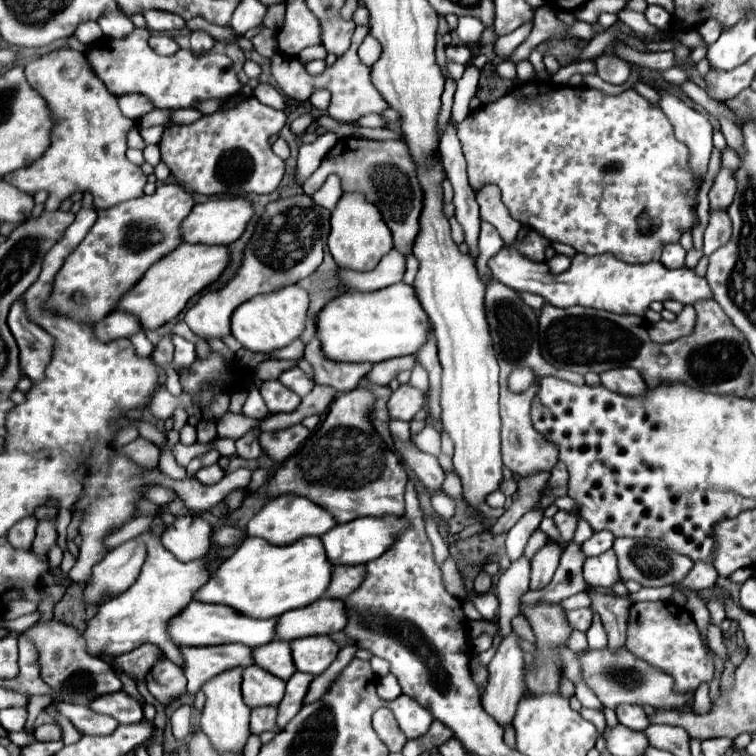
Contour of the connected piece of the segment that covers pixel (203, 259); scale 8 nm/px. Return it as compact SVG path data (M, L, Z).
M182 243L178 249L174 249L170 255L166 255L146 271L142 281L124 295L124 299L120 301L120 309L136 315L146 331L158 329L164 323L176 319L196 293L218 281L228 263L230 263L228 247Z

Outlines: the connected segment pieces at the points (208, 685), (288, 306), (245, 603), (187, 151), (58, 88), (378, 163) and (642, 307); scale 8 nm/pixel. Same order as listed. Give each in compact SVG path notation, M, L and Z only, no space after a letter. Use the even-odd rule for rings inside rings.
M226 671L226 675L216 675L214 679L206 681L200 687L206 695L200 725L202 725L202 731L210 737L212 745L218 749L218 753L226 753L226 751L242 753L246 739L250 737L250 727L248 727L250 725L250 707L246 707L246 703L242 699L240 683L242 683L242 671Z
M298 285L282 287L270 295L258 295L238 307L232 315L232 335L252 353L272 353L298 339L306 327L308 293Z
M246 537L236 553L220 563L194 599L230 605L254 619L272 619L324 597L332 579L332 569L334 565L328 561L320 537L304 537L286 547L270 545L260 537Z
M248 97L232 109L204 115L190 125L166 127L158 147L162 161L188 191L202 195L226 193L230 197L272 193L284 177L284 161L272 151L268 137L278 135L284 125L286 113L262 105L256 97Z
M64 47L64 49L52 51L48 55L42 55L30 63L26 63L26 79L36 91L42 91L42 97L48 101L48 105L54 113L56 125L52 131L52 145L36 163L32 163L30 167L24 167L20 171L14 171L10 175L4 175L4 179L8 183L12 183L14 187L28 191L28 193L36 193L40 189L46 189L49 197L45 203L45 210L48 211L56 211L60 207L60 203L76 191L94 193L94 207L96 209L108 209L108 207L114 207L122 201L140 197L144 193L146 175L142 173L142 169L138 165L130 163L126 157L126 149L128 149L126 135L132 127L138 127L140 121L128 119L122 115L116 97L110 95L106 91L106 87L90 71L84 53Z
M344 139L338 141L324 157L322 165L304 181L302 189L314 195L330 173L340 175L344 191L362 191L370 203L374 203L394 235L394 249L408 255L412 241L420 229L420 213L424 203L424 191L416 177L414 159L404 141L370 141L370 139Z
M502 247L498 255L494 255L488 261L488 267L492 271L492 277L500 283L516 289L516 291L528 291L542 295L548 303L556 307L592 307L592 309L606 309L610 313L618 315L644 315L648 305L652 301L680 301L684 305L694 305L696 301L712 299L710 285L706 283L706 277L698 277L694 269L680 267L680 269L666 269L660 261L650 263L622 263L610 253L604 255L582 255L576 253L572 265L568 271L554 275L550 273L546 263L536 263L528 257L524 257L514 247Z

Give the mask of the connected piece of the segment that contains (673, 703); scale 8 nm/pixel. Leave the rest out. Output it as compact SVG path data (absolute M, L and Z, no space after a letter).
M588 649L584 655L580 655L582 675L586 679L586 685L596 693L596 697L606 705L616 709L620 703L636 703L636 705L652 705L652 707L682 707L686 701L694 697L694 693L678 695L674 693L674 679L668 673L658 671L656 667L636 659L626 649L616 653L610 653L608 649Z

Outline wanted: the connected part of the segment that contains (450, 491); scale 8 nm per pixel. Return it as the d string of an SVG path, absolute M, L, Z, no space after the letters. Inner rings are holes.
M444 471L444 473L445 479L442 485L443 492L453 498L455 501L464 501L460 478L448 471Z

